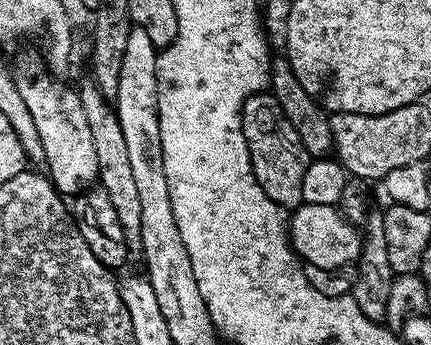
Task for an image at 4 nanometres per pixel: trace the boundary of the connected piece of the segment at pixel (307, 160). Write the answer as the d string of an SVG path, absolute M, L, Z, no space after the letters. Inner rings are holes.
M263 92L253 94L242 106L242 131L248 144L248 156L252 160L252 172L264 188L268 197L283 208L303 205L302 189L304 188L304 172L308 172L312 161L310 154L300 144L300 136L296 136L296 128L288 124L288 116L284 116L284 108L276 104L273 94Z

